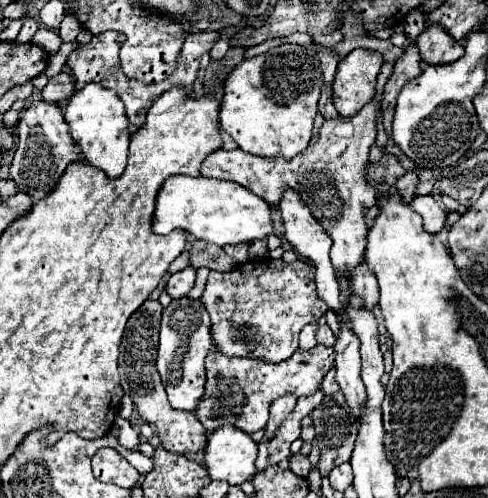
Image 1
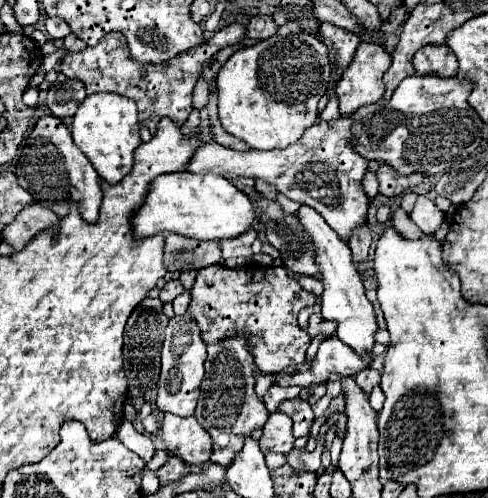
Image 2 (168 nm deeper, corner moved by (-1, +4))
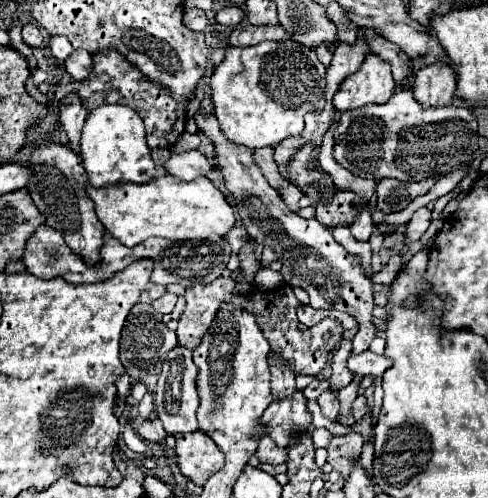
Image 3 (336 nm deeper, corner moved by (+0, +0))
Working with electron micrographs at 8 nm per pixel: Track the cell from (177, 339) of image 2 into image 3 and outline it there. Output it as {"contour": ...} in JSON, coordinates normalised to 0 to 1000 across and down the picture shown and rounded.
{"contour":[[[359,695],[355,703],[346,703],[342,723],[334,727],[322,783],[318,783],[318,823],[322,823],[322,835],[334,847],[334,859],[342,871],[404,863],[404,843],[400,843],[400,827],[408,815],[408,795],[404,795],[404,779],[400,779],[404,751],[408,751],[408,739],[395,727],[391,699]]]}

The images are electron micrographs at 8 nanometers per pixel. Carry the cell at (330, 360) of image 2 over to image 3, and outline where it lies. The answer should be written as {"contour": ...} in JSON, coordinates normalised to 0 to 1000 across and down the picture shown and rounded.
{"contour":[[[748,703],[744,711],[719,711],[711,719],[711,739],[727,755],[781,755],[801,727],[789,715],[773,715],[760,703]]]}

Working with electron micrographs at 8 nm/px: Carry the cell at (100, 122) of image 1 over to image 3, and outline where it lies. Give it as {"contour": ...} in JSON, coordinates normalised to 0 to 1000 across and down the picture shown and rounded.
{"contour":[[[211,209],[182,225],[166,269],[166,317],[182,349],[182,369],[191,378],[256,365],[293,369],[318,357],[318,329],[297,285],[293,241],[273,217],[252,209]]]}

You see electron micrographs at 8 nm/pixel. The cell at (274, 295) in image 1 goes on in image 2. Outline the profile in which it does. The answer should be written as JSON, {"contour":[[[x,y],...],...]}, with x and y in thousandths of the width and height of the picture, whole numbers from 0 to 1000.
{"contour":[[[459,530],[406,542],[385,614],[385,631],[402,643],[410,659],[410,679],[422,691],[447,687],[484,667],[508,667],[512,707],[520,711],[525,735],[541,751],[574,751],[598,731],[619,731],[627,723],[627,703],[635,691],[631,667],[623,667],[607,635],[619,618],[648,610],[648,594],[619,582],[607,554],[586,534],[537,538],[512,530],[500,542],[475,542]]]}

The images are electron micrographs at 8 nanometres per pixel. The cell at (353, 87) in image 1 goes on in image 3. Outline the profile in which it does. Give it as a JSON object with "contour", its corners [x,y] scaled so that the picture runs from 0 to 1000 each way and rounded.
{"contour":[[[752,108],[740,137],[699,165],[682,213],[695,225],[715,225],[752,209],[785,209],[805,193],[805,185],[809,161],[797,129],[768,108]]]}

